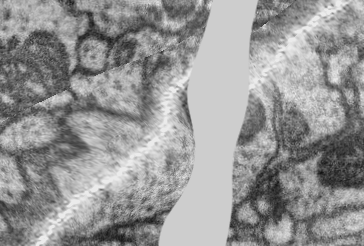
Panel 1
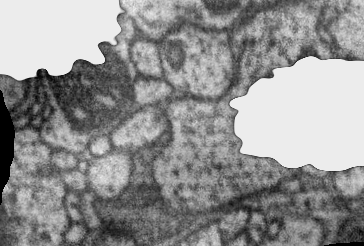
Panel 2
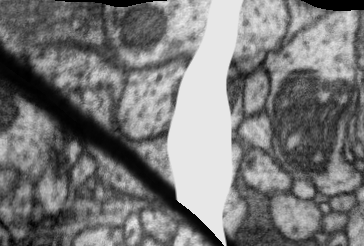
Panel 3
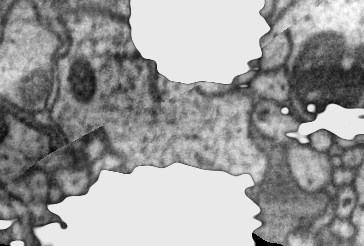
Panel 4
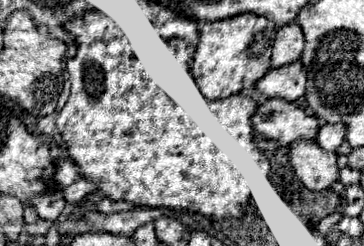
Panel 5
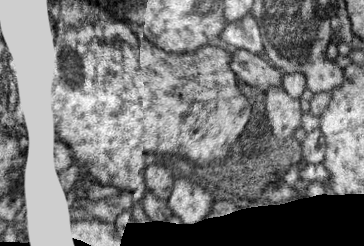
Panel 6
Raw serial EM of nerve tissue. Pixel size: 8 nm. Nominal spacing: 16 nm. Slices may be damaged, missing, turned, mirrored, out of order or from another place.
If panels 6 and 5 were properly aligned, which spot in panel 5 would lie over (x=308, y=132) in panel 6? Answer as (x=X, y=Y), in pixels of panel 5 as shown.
(x=345, y=185)

